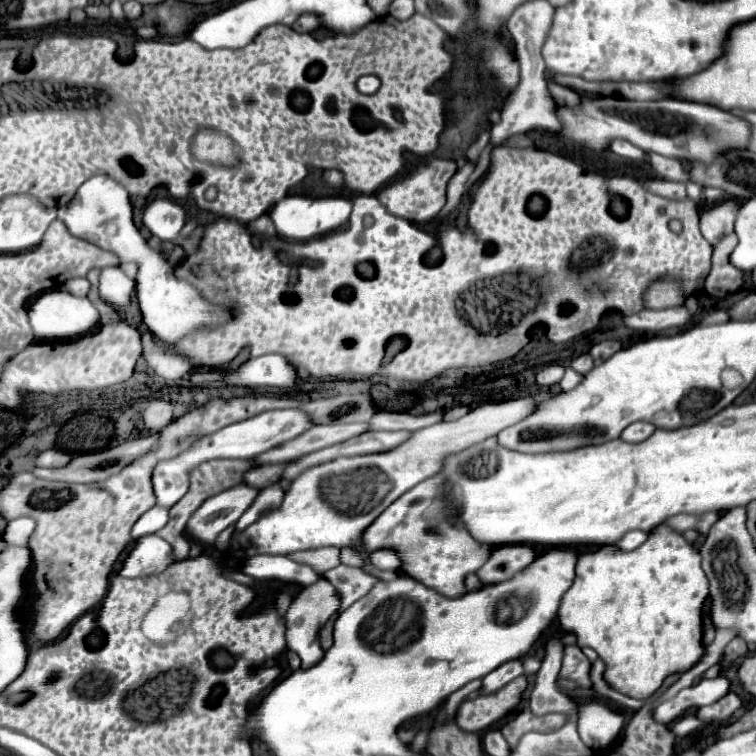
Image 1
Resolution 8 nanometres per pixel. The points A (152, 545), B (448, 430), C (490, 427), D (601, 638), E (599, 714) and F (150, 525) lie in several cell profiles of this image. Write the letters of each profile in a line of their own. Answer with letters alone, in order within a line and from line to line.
A
B C
D
E
F

